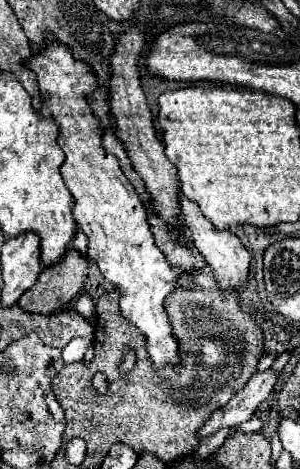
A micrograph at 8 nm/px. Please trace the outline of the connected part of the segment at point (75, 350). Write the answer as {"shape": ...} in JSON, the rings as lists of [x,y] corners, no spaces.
{"shape":[[[73,338],[65,348],[63,348],[63,362],[73,364],[85,356],[85,350],[91,346],[91,340],[87,338]]]}

